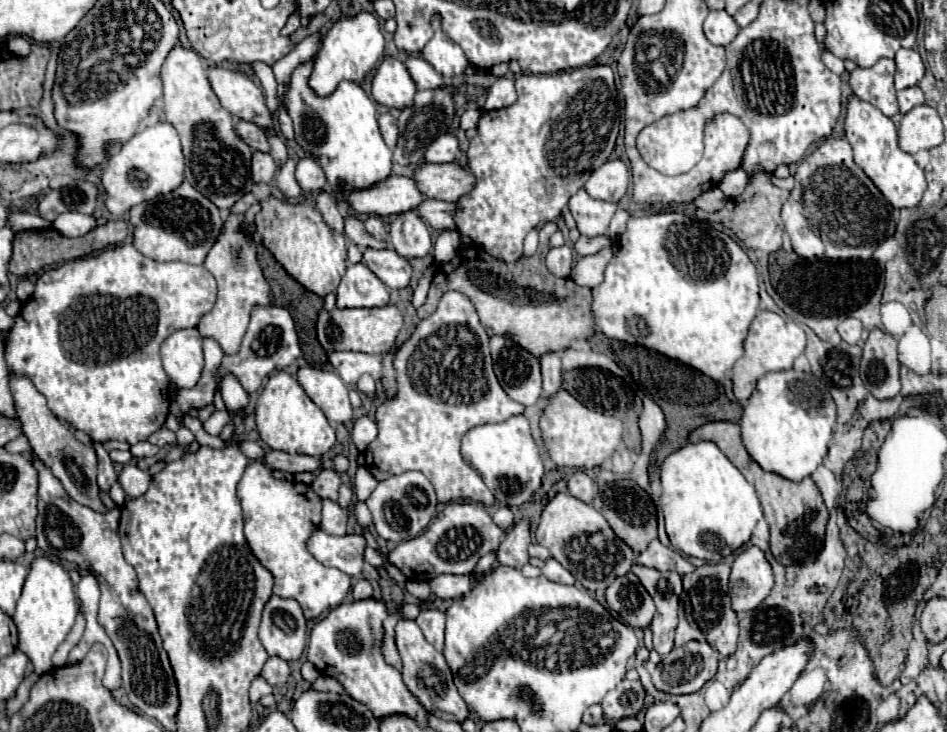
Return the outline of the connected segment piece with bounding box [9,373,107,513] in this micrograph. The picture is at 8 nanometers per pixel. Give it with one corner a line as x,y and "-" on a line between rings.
9,373
9,389
15,401
17,415
23,423
23,433
29,439
33,453
39,455
39,459
53,471
53,475
57,475
57,479
61,479
61,483
65,483
65,491
69,491
71,499
77,499
77,503
85,503
87,507
93,507
99,513
107,513
105,505
99,499
99,487
95,481
97,475
95,451
77,441
73,437
73,431
49,411
47,399
37,391
37,387
27,375

